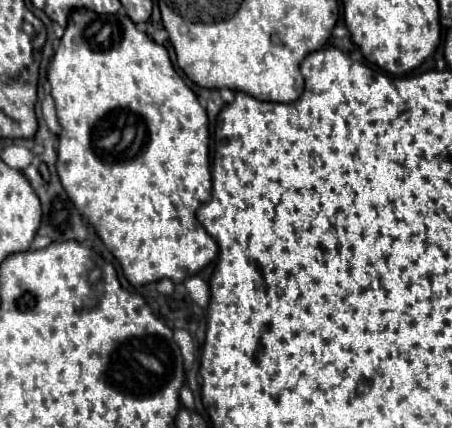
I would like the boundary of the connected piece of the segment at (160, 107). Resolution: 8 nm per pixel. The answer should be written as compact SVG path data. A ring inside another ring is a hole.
M75 10L69 18L69 24L65 28L65 34L61 38L61 44L49 64L47 80L51 84L51 96L55 100L57 118L61 124L61 132L57 136L57 174L61 180L61 186L65 188L69 200L79 210L81 218L89 222L103 244L109 248L109 252L119 260L121 270L125 278L133 286L143 286L149 282L157 282L161 278L169 278L171 282L183 282L185 278L197 274L203 266L213 262L217 258L217 242L205 232L205 228L197 222L195 212L197 208L209 200L211 190L211 170L209 170L209 128L207 128L207 112L199 104L197 96L185 86L183 78L175 72L167 50L161 44L155 44L149 40L145 32L139 32L131 18L125 14L125 10L119 10L115 16L99 16L91 10Z

